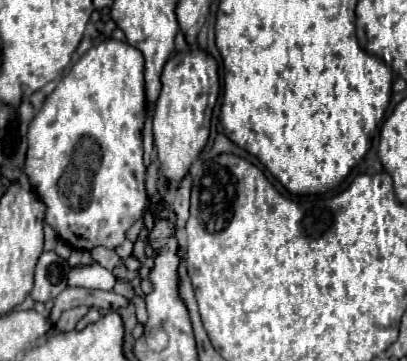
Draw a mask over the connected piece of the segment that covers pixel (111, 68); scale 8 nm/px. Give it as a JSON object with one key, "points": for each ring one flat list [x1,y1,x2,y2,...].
{"points":[[104,40,92,46,58,82,56,90,46,98,42,110,28,128,26,176,40,200,46,204,46,224,76,250,92,250,94,246,116,248,126,230,146,210,144,162,142,162,142,126,146,108,144,58,142,52,126,42]]}

